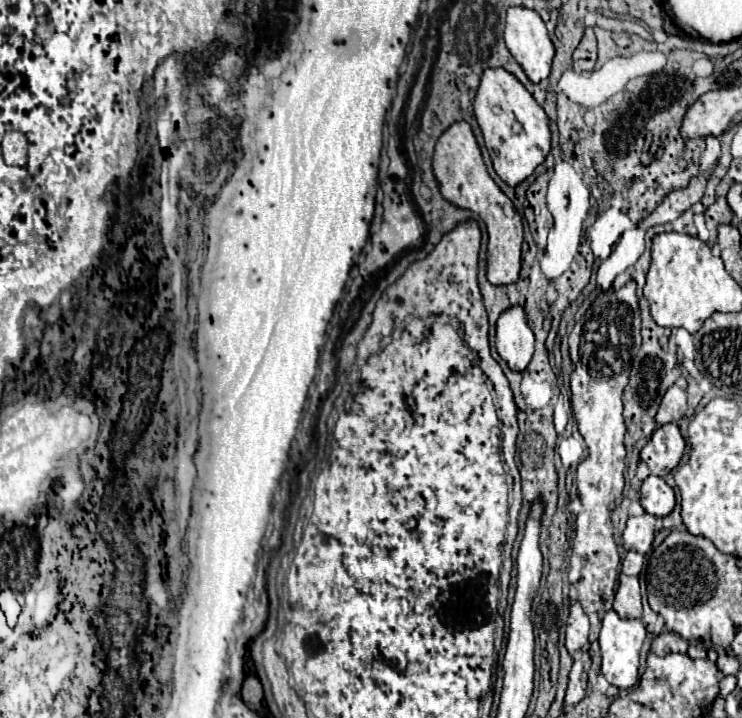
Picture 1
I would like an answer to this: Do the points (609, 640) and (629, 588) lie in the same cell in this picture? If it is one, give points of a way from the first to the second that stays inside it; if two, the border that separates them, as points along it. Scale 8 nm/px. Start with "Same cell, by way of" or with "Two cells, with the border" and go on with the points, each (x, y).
Two cells, with the border (613, 609), (620, 615), (620, 618), (644, 619)

